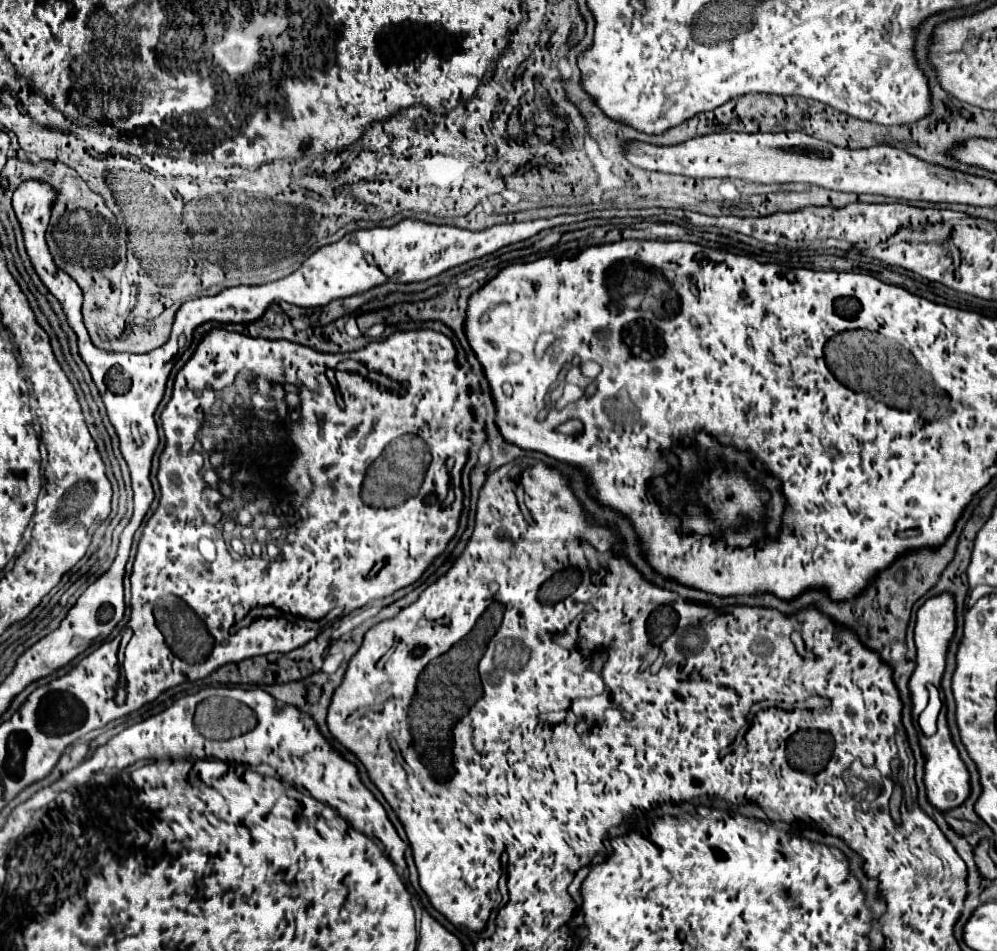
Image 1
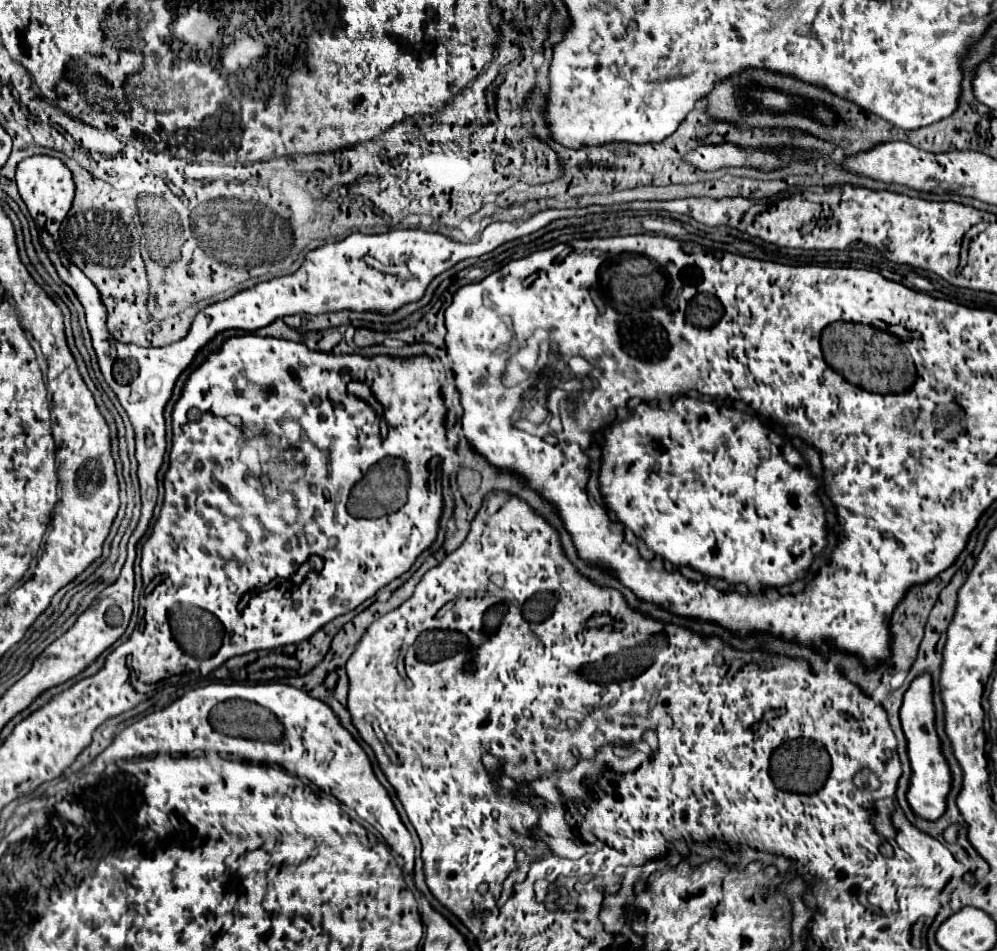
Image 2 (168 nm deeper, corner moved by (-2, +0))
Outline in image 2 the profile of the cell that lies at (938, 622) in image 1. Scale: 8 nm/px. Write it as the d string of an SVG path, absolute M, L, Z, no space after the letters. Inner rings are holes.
M927 674L913 680L909 690L905 692L901 706L901 726L907 738L907 754L911 762L911 778L907 790L907 802L915 816L935 822L945 812L945 798L951 790L951 772L947 760L941 754L939 740L933 726L933 702L931 702L931 678Z

